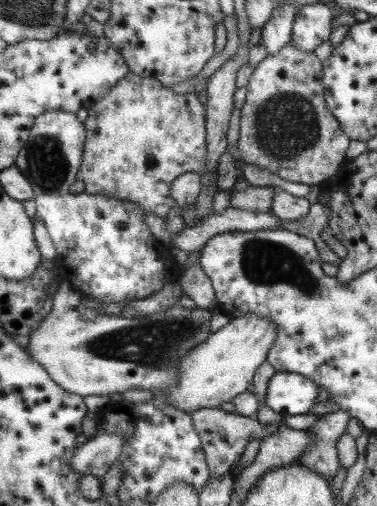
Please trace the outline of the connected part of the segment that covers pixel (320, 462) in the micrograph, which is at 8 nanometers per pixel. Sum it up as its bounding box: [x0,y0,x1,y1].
[294,410,349,480]

